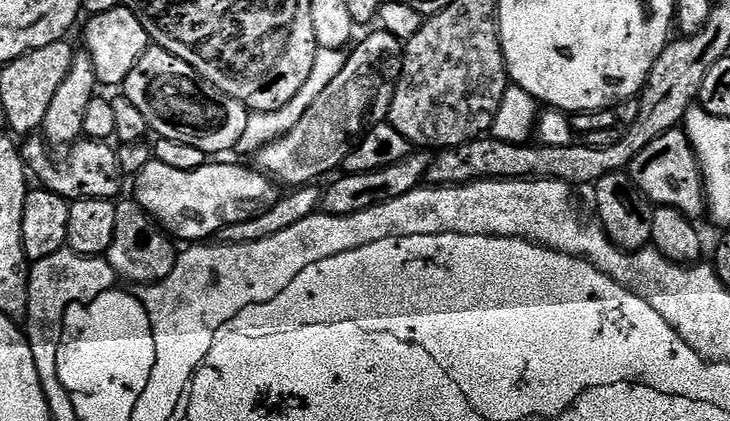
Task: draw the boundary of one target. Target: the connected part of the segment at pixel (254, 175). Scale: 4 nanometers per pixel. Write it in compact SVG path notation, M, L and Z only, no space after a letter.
M154 158L134 177L134 199L177 241L208 242L226 226L246 222L246 218L270 210L274 202L280 200L281 185L271 176L252 168L244 164L205 162L198 170L174 170L174 166L166 166L166 162Z

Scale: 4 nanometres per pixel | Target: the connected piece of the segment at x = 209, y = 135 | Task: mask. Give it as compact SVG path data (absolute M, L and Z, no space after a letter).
M149 46L134 70L130 70L122 85L122 94L138 106L149 129L159 139L182 142L182 146L195 146L205 154L235 150L250 115L245 104L218 90L218 86L198 75L194 66L155 46Z

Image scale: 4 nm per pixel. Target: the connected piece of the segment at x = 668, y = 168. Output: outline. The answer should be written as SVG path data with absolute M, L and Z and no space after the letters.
M673 130L662 134L662 138L654 138L654 142L650 142L650 146L646 146L646 150L634 158L630 175L653 205L676 208L687 213L688 208L696 208L699 204L701 207L704 200L700 160L682 130Z

